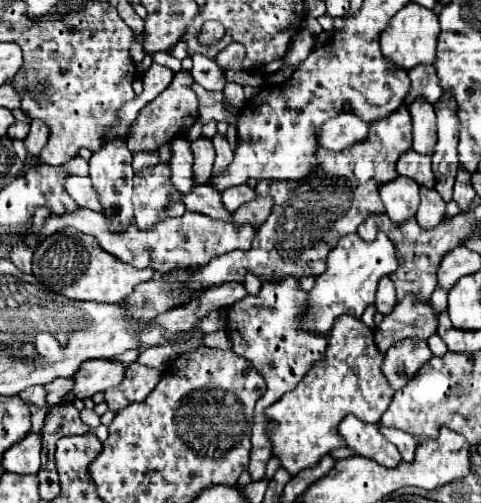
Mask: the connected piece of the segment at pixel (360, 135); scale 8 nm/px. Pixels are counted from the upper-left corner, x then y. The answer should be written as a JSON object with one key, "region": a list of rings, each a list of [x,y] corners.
{"region":[[[349,108],[339,112],[339,116],[331,118],[327,124],[323,124],[317,132],[319,146],[327,150],[343,150],[349,148],[351,144],[357,144],[359,140],[367,138],[367,128],[371,124],[359,120]]]}

